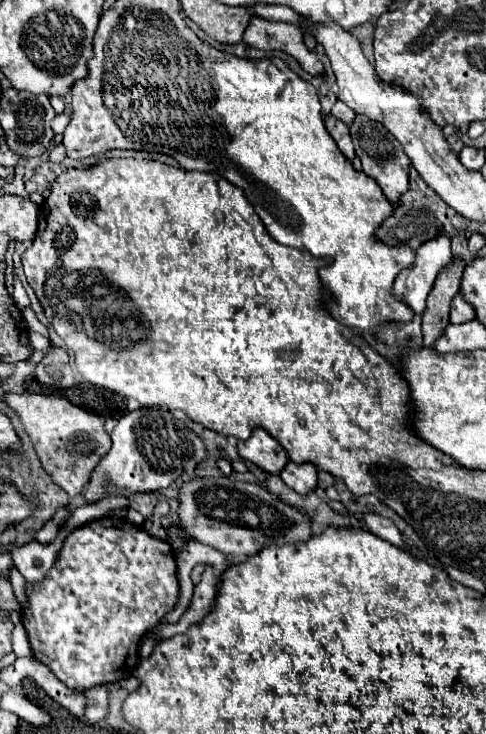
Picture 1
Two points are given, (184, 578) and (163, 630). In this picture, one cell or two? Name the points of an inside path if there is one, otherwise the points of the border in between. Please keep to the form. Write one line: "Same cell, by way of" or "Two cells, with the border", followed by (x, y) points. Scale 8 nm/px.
Two cells, with the border (163, 622), (177, 623), (180, 620), (180, 617), (182, 617), (182, 615), (185, 613), (187, 606), (190, 606), (191, 598), (194, 596), (195, 584)

